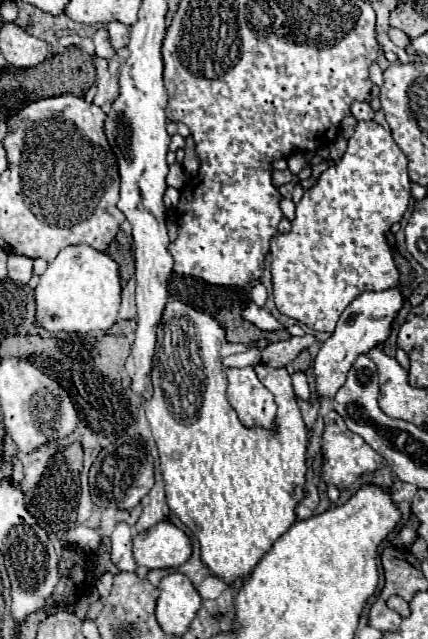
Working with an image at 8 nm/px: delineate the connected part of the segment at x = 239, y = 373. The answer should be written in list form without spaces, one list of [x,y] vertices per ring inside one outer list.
[[[252,366],[228,368],[228,400],[244,426],[274,428],[274,396],[258,382]]]

